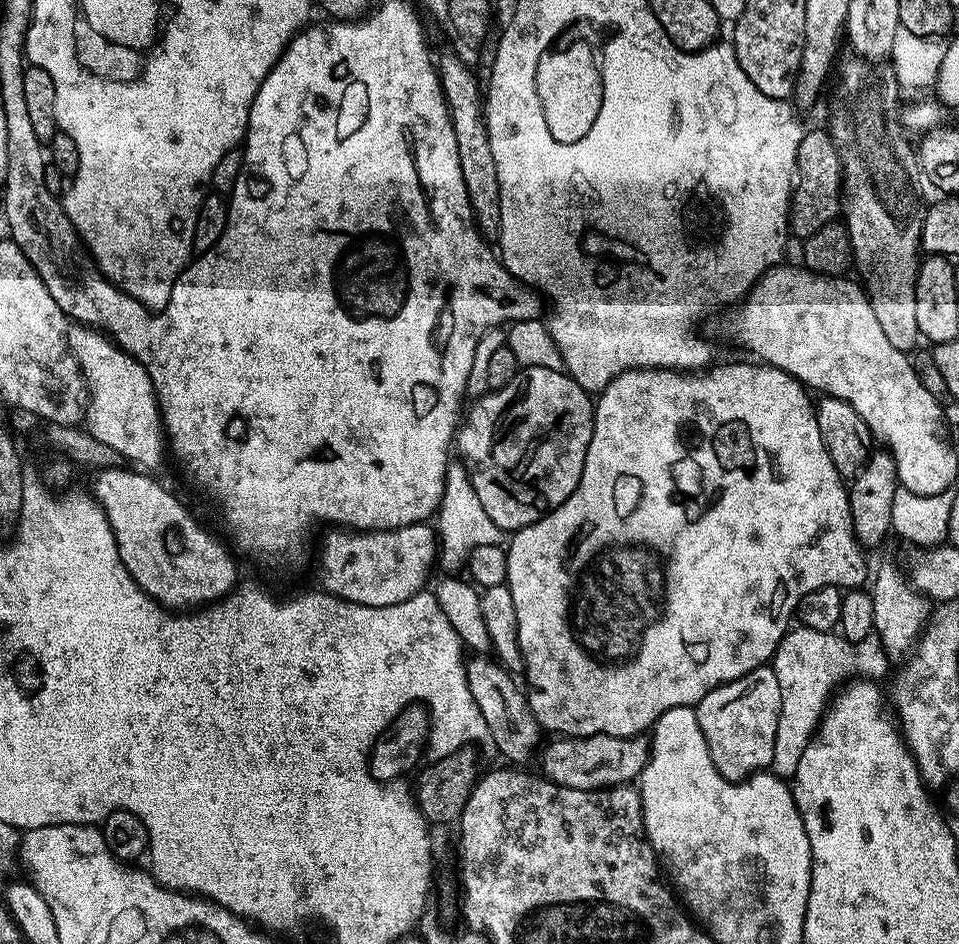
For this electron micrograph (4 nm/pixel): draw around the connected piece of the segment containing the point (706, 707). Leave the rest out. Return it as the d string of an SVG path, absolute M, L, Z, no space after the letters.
M765 666L751 668L742 674L742 678L718 685L695 705L696 725L704 736L708 757L724 779L731 782L747 780L749 776L771 765L781 702L778 674L770 666Z

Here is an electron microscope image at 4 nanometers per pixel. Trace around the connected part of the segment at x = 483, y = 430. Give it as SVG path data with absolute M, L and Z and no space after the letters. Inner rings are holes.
M525 367L523 370L517 371L513 379L502 386L501 389L496 391L488 390L484 394L485 396L469 410L468 417L465 418L464 425L461 426L460 433L456 436L456 444L460 447L461 453L459 455L467 462L472 484L475 486L475 490L488 516L504 532L513 532L540 520L542 516L547 515L548 512L564 502L566 498L570 498L570 494L574 494L574 490L581 480L586 450L590 446L594 404L590 399L589 393L585 392L584 387L575 378L565 374L563 371L546 368Z

